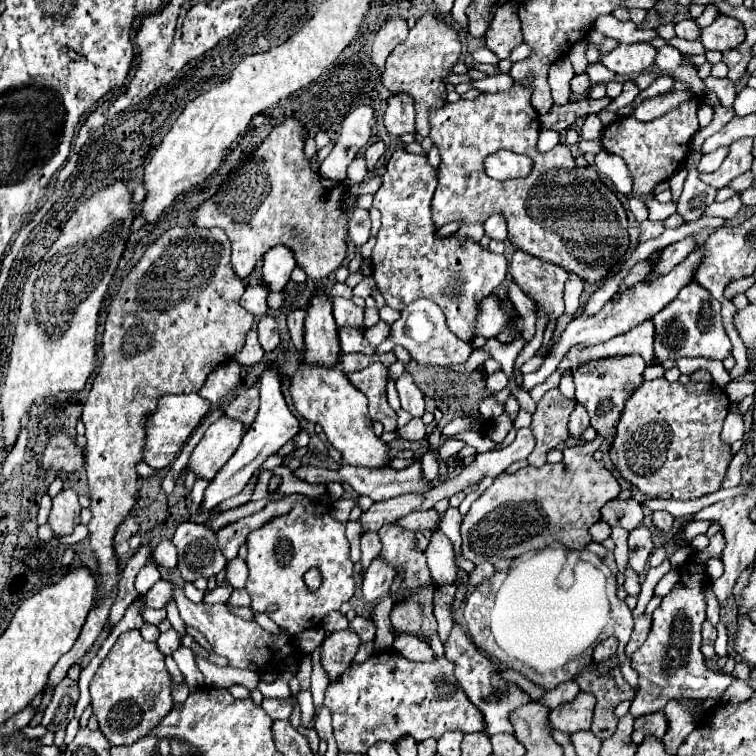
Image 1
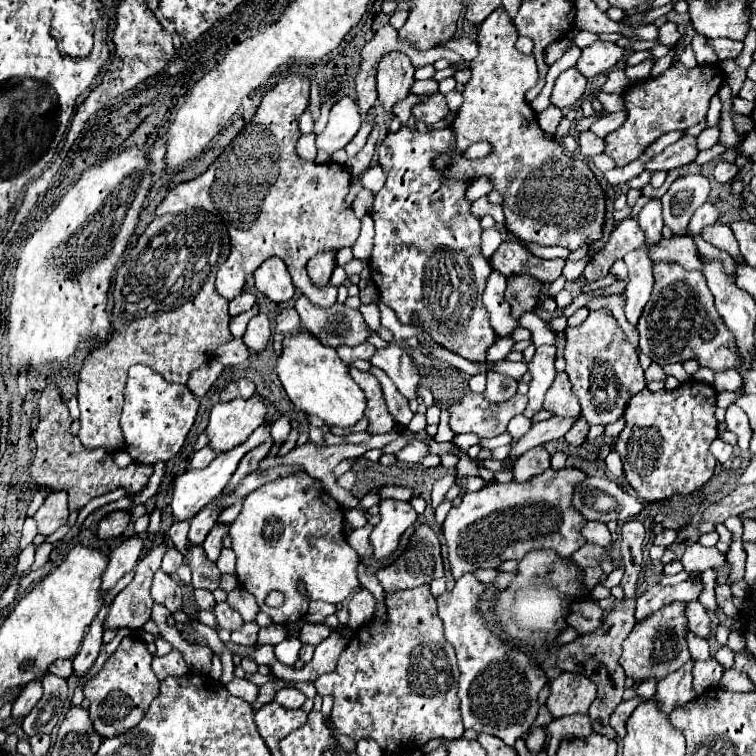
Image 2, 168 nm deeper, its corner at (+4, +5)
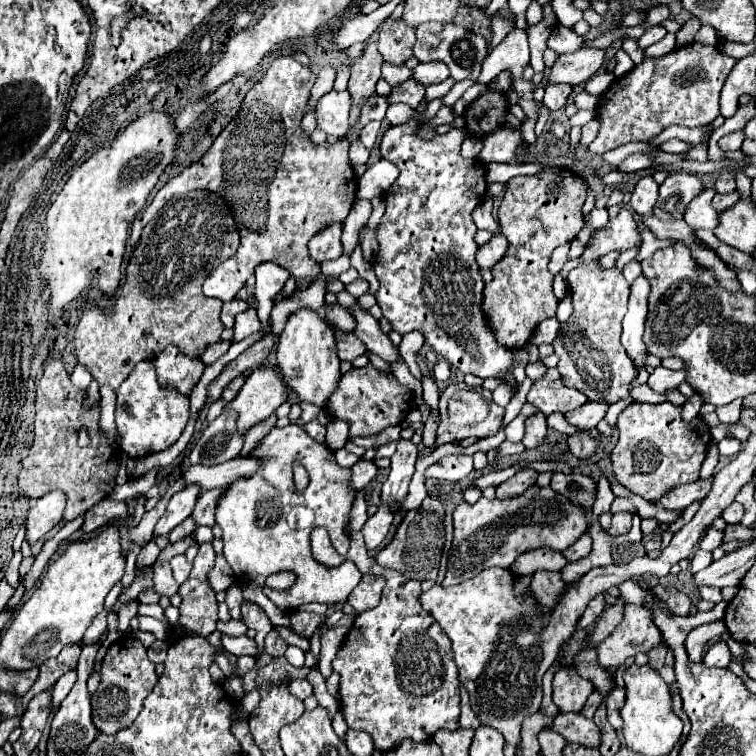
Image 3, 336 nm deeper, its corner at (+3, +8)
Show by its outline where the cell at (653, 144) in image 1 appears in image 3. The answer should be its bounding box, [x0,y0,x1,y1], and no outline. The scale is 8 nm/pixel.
[589,43,735,155]

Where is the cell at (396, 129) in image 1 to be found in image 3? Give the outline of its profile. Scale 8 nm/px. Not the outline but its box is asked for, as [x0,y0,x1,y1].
[379,19,415,65]

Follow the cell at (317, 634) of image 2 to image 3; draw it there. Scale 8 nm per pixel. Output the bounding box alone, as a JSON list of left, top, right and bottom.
[319,627,347,679]

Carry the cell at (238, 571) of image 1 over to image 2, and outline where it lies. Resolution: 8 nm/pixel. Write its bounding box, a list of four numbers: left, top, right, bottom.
[216,548,236,574]

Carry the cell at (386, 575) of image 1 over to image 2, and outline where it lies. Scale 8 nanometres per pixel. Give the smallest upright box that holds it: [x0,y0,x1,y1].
[370,498,418,560]

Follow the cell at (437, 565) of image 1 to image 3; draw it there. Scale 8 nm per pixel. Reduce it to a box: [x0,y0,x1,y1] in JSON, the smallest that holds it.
[333,533,459,753]

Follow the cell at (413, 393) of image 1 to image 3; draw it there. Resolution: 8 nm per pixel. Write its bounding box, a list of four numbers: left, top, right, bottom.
[337,290,401,363]

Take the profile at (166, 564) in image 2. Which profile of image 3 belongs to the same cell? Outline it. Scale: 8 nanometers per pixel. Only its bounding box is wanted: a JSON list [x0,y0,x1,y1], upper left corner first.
[171,555,191,585]

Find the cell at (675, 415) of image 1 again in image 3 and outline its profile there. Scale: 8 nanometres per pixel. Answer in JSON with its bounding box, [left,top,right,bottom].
[611,401,711,501]

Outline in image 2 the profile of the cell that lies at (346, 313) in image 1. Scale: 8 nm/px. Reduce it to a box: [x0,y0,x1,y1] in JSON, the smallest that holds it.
[154,72,360,306]

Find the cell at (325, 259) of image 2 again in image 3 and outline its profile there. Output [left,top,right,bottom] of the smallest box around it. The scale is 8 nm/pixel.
[309,223,343,263]

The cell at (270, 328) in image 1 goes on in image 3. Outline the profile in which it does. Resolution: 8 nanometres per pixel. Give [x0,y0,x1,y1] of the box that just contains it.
[233,307,261,341]

